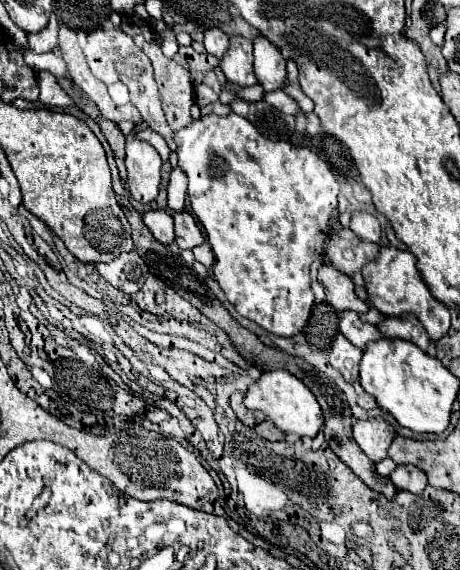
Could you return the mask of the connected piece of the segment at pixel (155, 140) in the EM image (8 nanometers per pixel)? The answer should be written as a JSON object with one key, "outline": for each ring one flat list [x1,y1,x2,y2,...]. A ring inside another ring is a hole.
{"outline":[[146,129,144,131,140,131,139,133,137,133,136,137,138,139,149,142,152,146,156,148,156,150,162,157,162,160,164,162,168,161,171,151,165,139,163,139,161,135,155,133,154,131,151,131,151,129]]}

